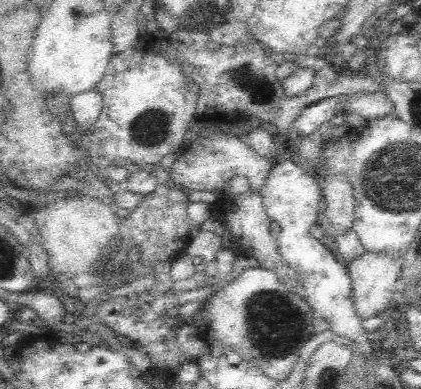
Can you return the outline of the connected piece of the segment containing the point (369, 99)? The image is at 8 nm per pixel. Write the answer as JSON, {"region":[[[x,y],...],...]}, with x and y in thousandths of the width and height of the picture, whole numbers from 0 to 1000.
{"region":[[[850,237],[805,249],[817,285],[853,293],[874,311],[910,303],[936,283],[936,267],[910,237]]]}

